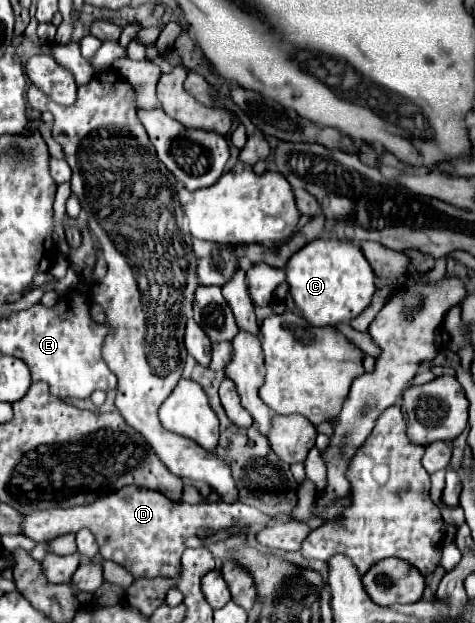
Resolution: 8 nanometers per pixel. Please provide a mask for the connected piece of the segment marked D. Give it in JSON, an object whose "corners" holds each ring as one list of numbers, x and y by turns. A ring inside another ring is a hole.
{"corners":[[125,486,89,506,51,508,27,514,23,520,23,534,35,542,47,542,57,536,87,528,93,532,101,548,101,556,105,560,117,562,135,578,177,578,177,574,181,574,181,554,185,550,185,538,197,536,197,530,217,532,231,526,267,526,269,522,271,516,243,502,185,504,173,502,157,490]]}

